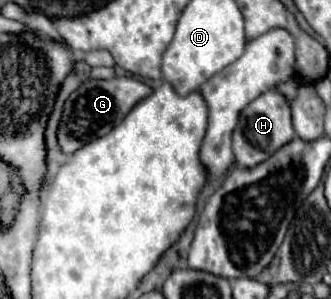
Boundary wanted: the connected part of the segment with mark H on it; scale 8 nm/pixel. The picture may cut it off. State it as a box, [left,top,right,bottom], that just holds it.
[233,90,295,168]

